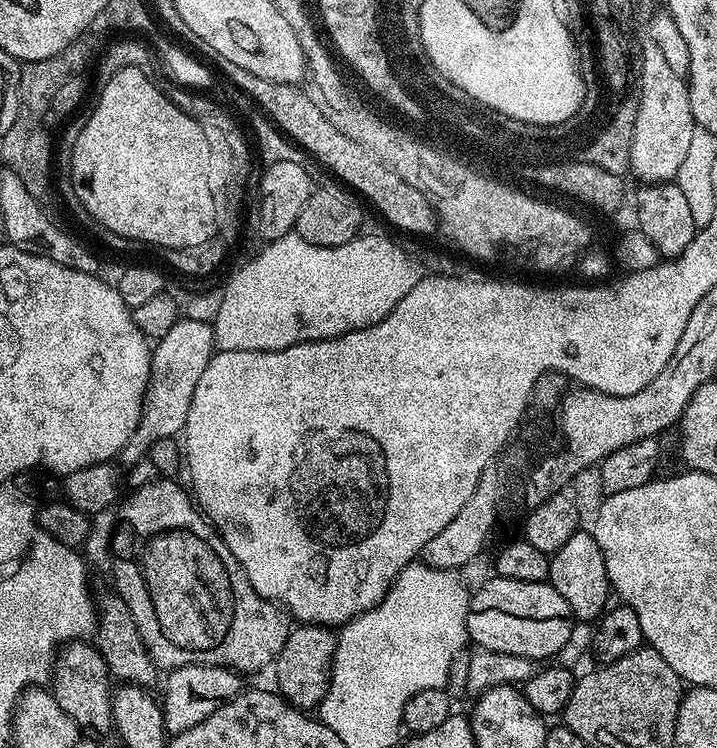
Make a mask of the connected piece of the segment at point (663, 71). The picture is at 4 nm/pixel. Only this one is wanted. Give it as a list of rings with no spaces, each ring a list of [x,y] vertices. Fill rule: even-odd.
[[[645,44],[640,52],[640,96],[630,146],[630,172],[644,184],[663,184],[675,181],[678,166],[682,166],[686,158],[690,138],[697,126],[690,110],[690,94],[685,77],[674,74],[656,44]]]

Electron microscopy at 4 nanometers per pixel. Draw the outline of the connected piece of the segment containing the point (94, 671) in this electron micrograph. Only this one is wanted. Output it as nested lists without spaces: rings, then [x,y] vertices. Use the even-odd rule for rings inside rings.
[[[84,640],[71,641],[59,649],[54,661],[54,675],[50,680],[50,691],[58,706],[70,714],[70,718],[81,729],[104,732],[113,727],[112,694],[114,677],[102,658],[100,649]]]

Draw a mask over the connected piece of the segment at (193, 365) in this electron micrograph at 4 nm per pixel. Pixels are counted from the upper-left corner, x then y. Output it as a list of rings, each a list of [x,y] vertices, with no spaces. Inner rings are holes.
[[[181,318],[168,334],[155,343],[151,358],[151,376],[144,394],[143,412],[134,434],[121,450],[118,460],[123,466],[145,461],[155,442],[161,438],[177,437],[189,417],[190,401],[202,373],[214,355],[215,329],[207,322]]]

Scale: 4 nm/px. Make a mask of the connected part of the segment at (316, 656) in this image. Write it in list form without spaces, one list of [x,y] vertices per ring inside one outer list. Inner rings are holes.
[[[300,624],[289,631],[286,646],[274,661],[279,695],[301,710],[315,709],[322,701],[332,677],[332,659],[336,656],[338,636],[331,627],[322,624]]]

